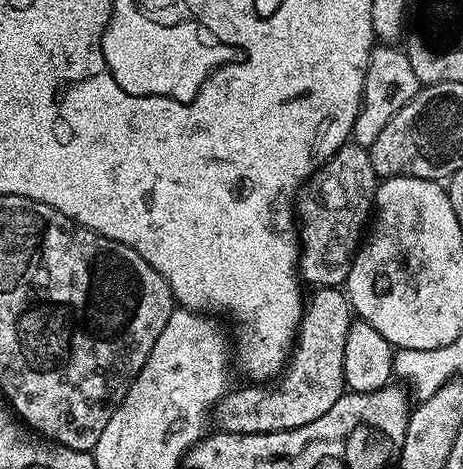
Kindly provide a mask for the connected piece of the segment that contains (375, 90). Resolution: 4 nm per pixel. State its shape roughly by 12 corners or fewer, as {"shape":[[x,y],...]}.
{"shape":[[373,46],[351,142],[372,147],[420,92],[399,46]]}

